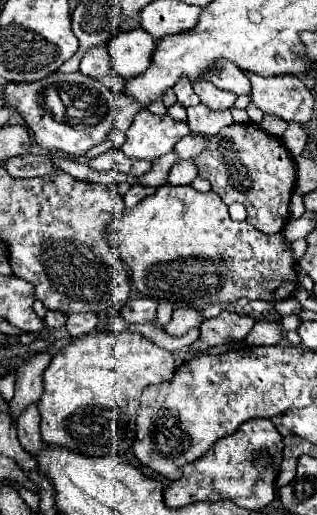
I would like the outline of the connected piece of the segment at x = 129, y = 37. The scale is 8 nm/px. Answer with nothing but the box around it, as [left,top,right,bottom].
[108,28,154,80]

